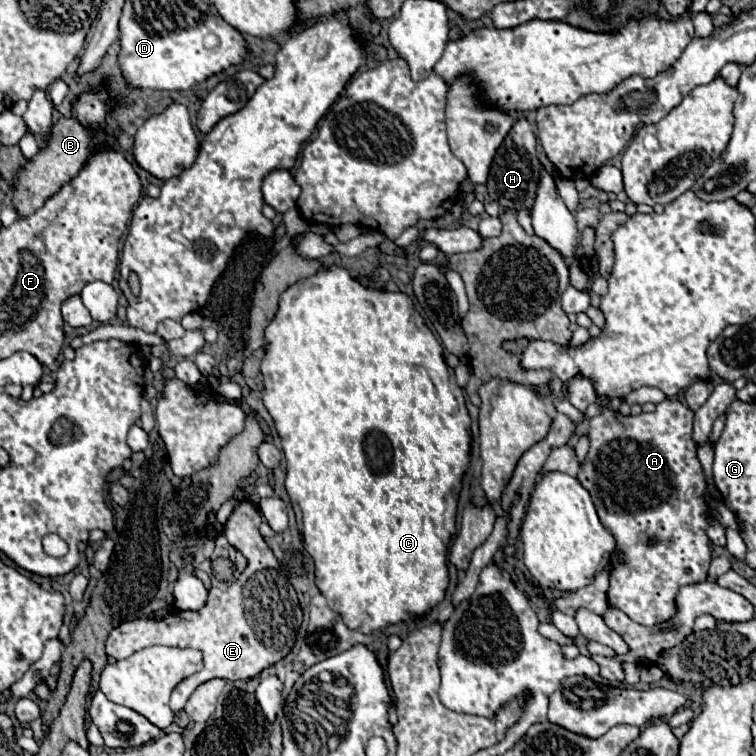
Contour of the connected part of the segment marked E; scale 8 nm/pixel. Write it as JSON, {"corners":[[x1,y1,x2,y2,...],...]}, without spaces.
{"corners":[[242,500,228,522,224,524,224,534,228,542,240,550,248,566,242,576,230,584,228,590,212,588,208,602,198,612,176,610,162,620,132,620,124,622,112,630,106,640,106,654,122,660,148,646,178,646,178,648,198,648,204,654,204,670,182,680,172,692,172,710,184,708,188,696,204,682,212,678,222,680,250,680,256,678,268,666,274,666,294,648,298,628,302,624,302,610,296,592,288,578,282,574,280,564,264,538,258,532,262,522,260,510]]}

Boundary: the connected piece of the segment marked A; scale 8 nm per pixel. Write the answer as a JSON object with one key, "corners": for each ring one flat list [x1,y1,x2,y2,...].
{"corners":[[666,398,652,414,620,416,618,412,604,410,590,420,590,450,578,472,578,480,590,492,600,520,614,534,616,550,626,554,626,562,616,566,610,574,608,602,644,626,672,618,680,586,706,580,712,560,706,530,714,508,710,506,706,476,696,456,698,444,692,438,692,430,694,412,678,398]]}

